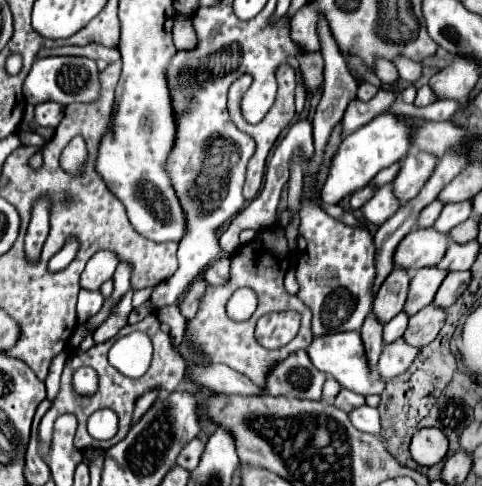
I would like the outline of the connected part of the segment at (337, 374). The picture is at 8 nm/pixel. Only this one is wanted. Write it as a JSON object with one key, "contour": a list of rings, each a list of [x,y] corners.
{"contour":[[[336,332],[336,334],[330,334],[330,336],[316,336],[312,340],[312,344],[308,346],[306,354],[310,356],[312,364],[320,372],[330,374],[344,388],[354,390],[354,392],[358,392],[362,396],[382,394],[382,390],[386,386],[384,380],[374,378],[372,370],[368,368],[368,362],[366,362],[366,356],[364,356],[364,348],[362,348],[362,340],[360,340],[360,332]]]}

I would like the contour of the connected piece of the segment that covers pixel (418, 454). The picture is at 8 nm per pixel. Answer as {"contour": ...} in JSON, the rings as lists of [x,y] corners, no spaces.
{"contour":[[[420,428],[410,442],[410,456],[422,466],[438,464],[448,452],[448,438],[438,428]]]}

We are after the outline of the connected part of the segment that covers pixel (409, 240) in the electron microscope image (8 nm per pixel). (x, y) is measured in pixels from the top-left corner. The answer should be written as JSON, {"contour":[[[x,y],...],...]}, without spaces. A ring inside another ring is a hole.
{"contour":[[[434,228],[412,230],[398,244],[394,252],[394,266],[400,266],[408,272],[436,266],[442,260],[448,242],[448,234],[440,234]]]}

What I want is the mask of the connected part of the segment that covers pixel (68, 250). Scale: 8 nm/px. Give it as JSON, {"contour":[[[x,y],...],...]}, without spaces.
{"contour":[[[70,238],[66,242],[66,246],[56,253],[48,263],[48,272],[60,272],[64,270],[76,256],[76,248],[78,248],[78,242],[74,238]]]}

